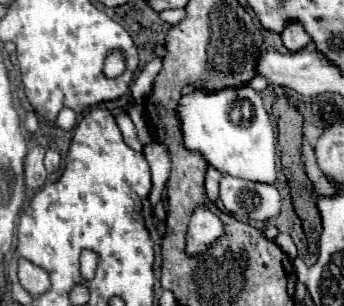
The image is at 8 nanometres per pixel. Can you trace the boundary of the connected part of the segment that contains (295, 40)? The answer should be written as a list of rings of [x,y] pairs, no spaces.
[[[290,20],[286,26],[284,26],[284,32],[280,34],[282,36],[282,42],[284,46],[290,50],[290,52],[296,52],[296,50],[302,50],[310,44],[310,36],[308,32],[304,32],[304,26],[296,20]]]

